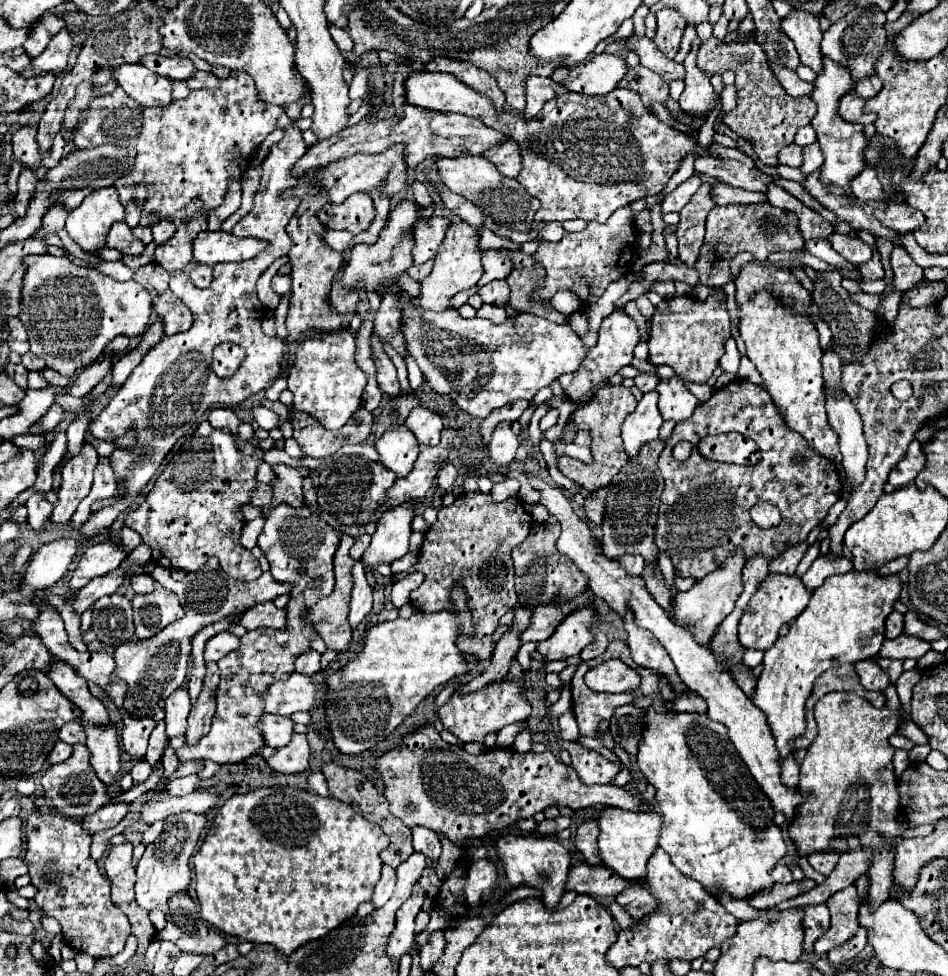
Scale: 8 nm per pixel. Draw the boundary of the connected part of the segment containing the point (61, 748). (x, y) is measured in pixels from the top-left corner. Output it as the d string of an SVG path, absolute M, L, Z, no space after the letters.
M57 742L47 760L49 760L51 764L59 764L59 762L63 762L63 760L69 758L71 750L73 750L73 746L69 746L69 744L65 744L65 742Z

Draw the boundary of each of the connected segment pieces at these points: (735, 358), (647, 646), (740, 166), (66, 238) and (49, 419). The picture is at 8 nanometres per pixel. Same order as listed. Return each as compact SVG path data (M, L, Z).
M727 340L727 344L725 344L725 354L723 354L723 358L717 362L717 366L719 366L725 374L737 374L737 370L739 370L739 358L741 358L741 354L739 354L739 350L737 350L735 340Z
M631 610L625 614L623 624L625 624L625 630L629 634L627 644L631 648L633 660L639 666L657 670L663 676L667 676L667 680L673 684L675 692L685 692L687 688L685 688L685 684L681 684L681 680L679 680L679 676L673 668L673 662L669 660L669 654L665 652L665 648L661 648L661 644L655 640L655 636L649 634L649 630L643 630L635 624L635 618L633 618Z
M717 142L709 146L709 152L715 152L717 156L705 154L701 158L695 158L695 172L711 178L719 178L743 190L767 192L767 184L771 178L759 170L753 170L753 160L747 154Z
M65 229L59 230L57 232L57 236L61 239L64 248L73 256L77 258L84 259L86 261L89 261L91 263L102 263L104 260L100 259L99 257L89 254L85 251L83 251L80 246L78 246L73 239L68 235L67 231Z
M53 404L53 408L49 408L49 412L39 420L39 424L33 424L33 430L29 430L29 432L35 434L37 428L41 428L43 432L53 430L61 420L63 420L63 408L59 404Z

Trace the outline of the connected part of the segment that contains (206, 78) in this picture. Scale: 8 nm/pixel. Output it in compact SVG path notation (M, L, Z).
M201 70L195 72L193 78L187 80L187 86L191 90L199 90L199 88L203 88L203 90L215 90L215 88L219 88L219 84L221 84L221 80L215 74L201 72Z

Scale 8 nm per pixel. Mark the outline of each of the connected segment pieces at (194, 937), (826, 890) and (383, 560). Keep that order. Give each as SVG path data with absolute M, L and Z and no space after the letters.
M189 894L169 900L167 926L159 932L159 940L173 942L181 952L209 956L225 946L225 938L201 920Z
M861 848L857 852L843 852L839 858L837 868L827 876L827 880L819 886L815 886L813 890L787 900L785 904L779 904L777 910L787 910L787 908L797 908L797 906L807 906L807 904L821 904L827 902L827 898L843 888L847 888L849 884L853 884L871 864L871 856L869 850Z
M405 502L397 508L385 510L377 522L377 530L371 536L371 544L365 550L361 562L365 570L377 570L381 564L391 564L409 552L413 502Z

